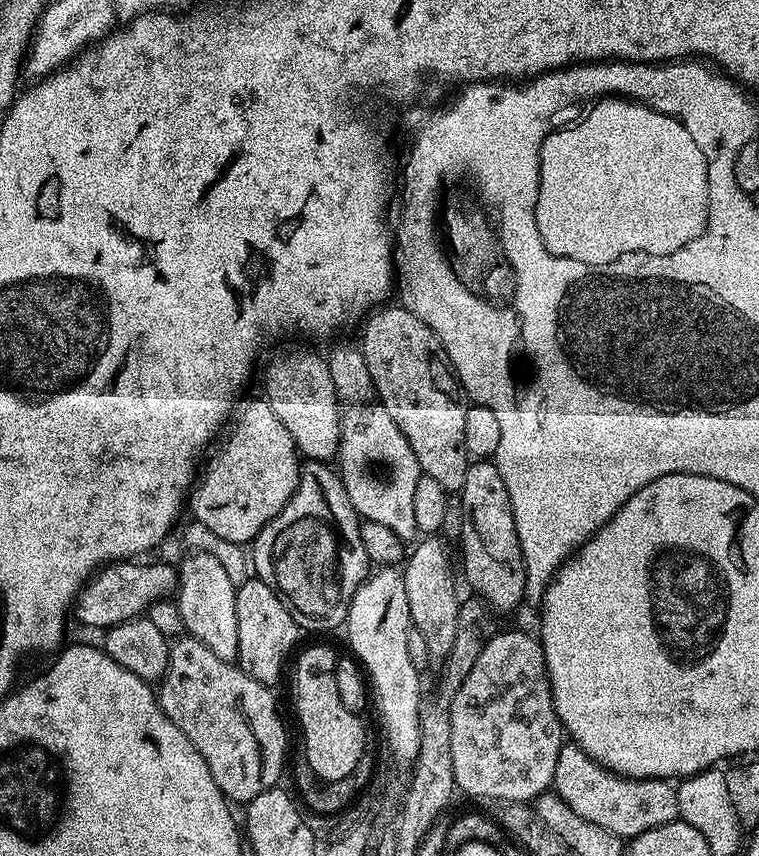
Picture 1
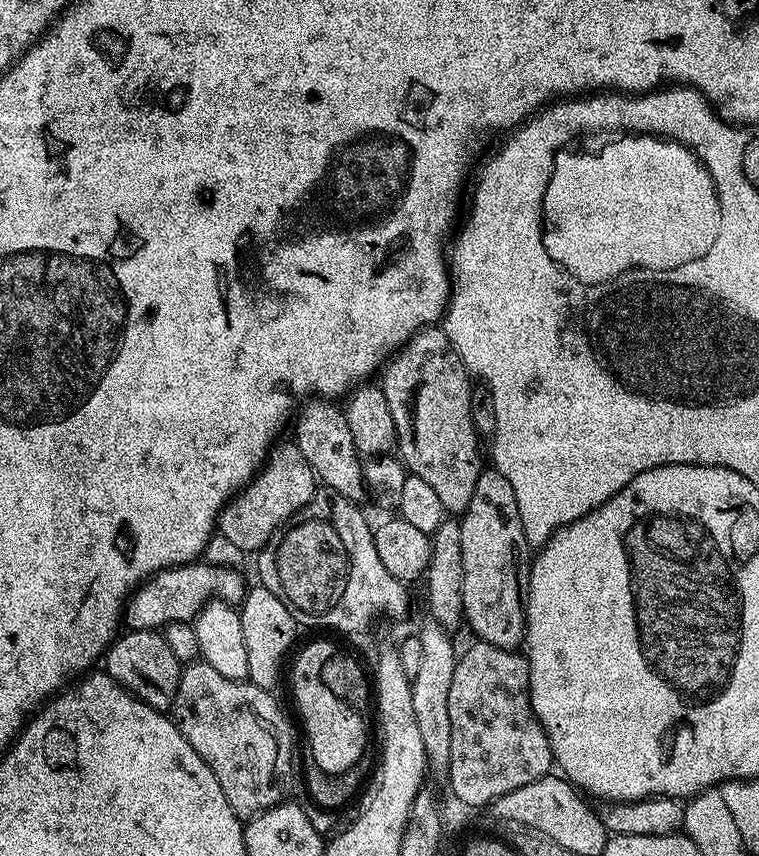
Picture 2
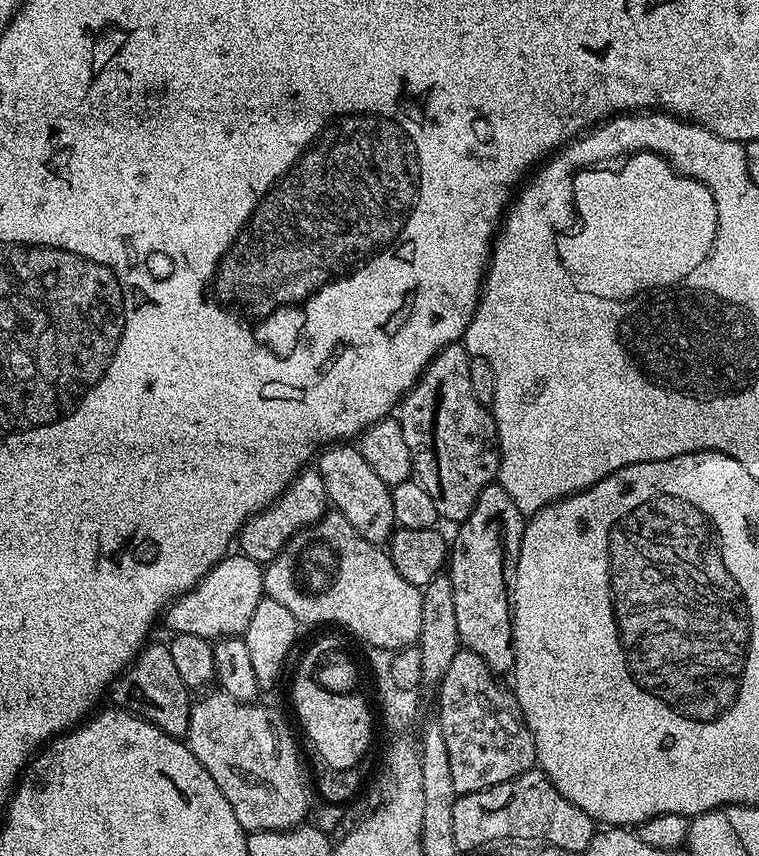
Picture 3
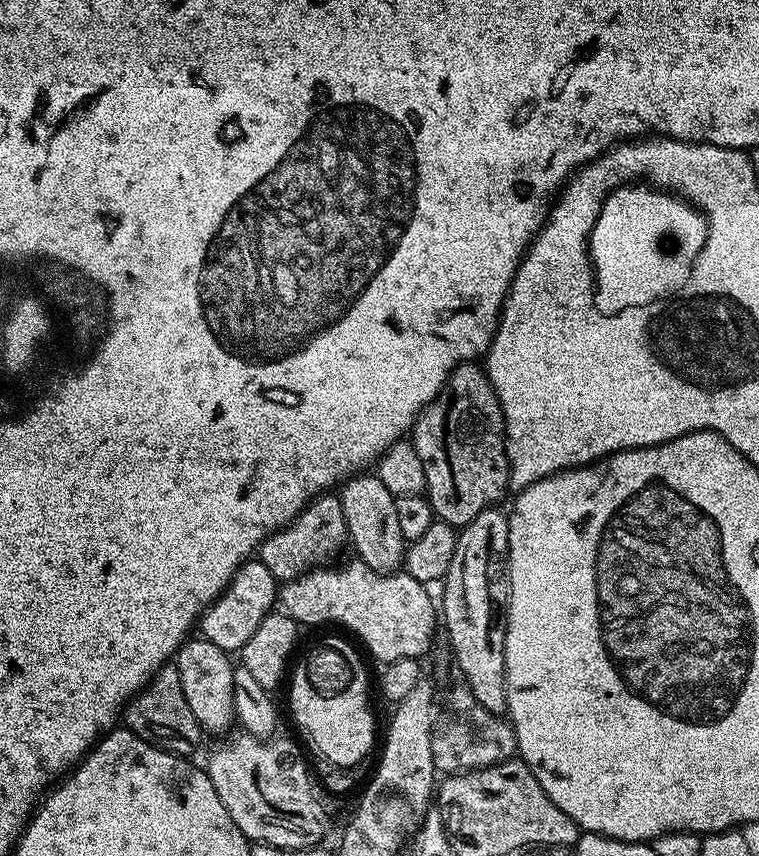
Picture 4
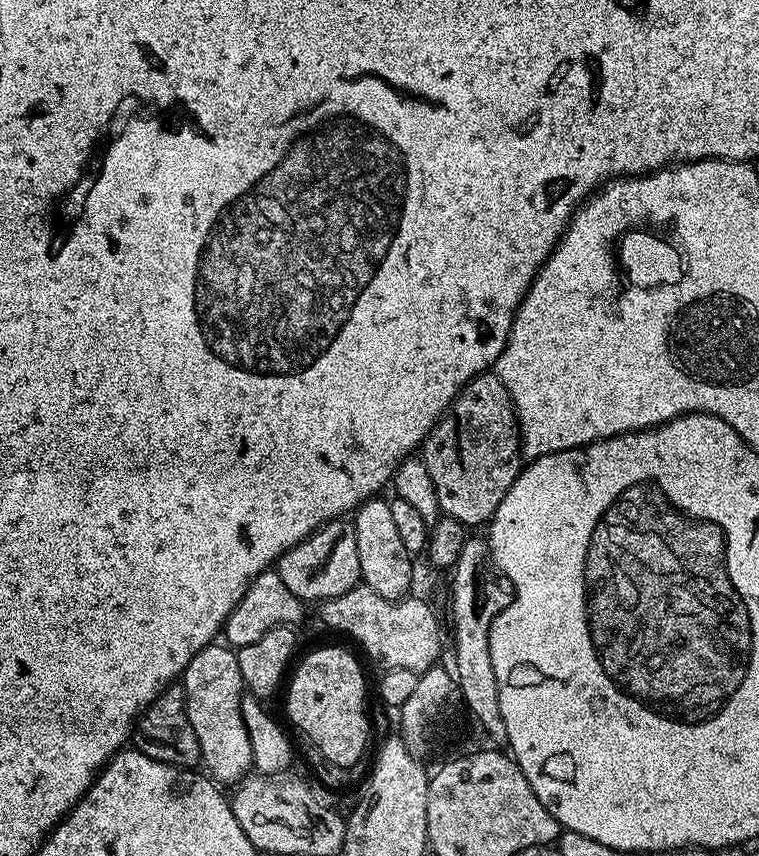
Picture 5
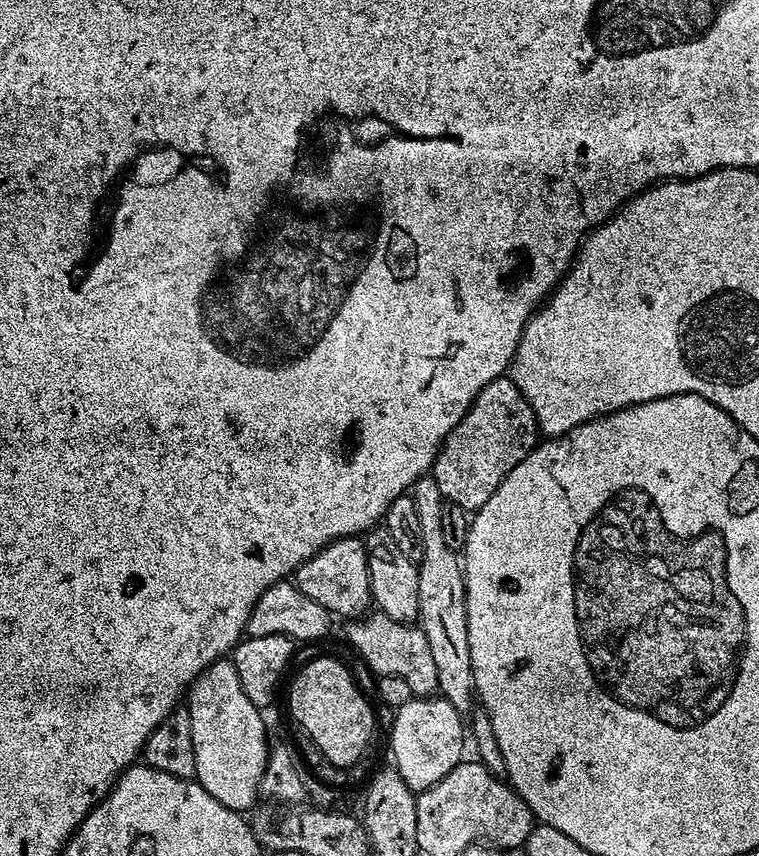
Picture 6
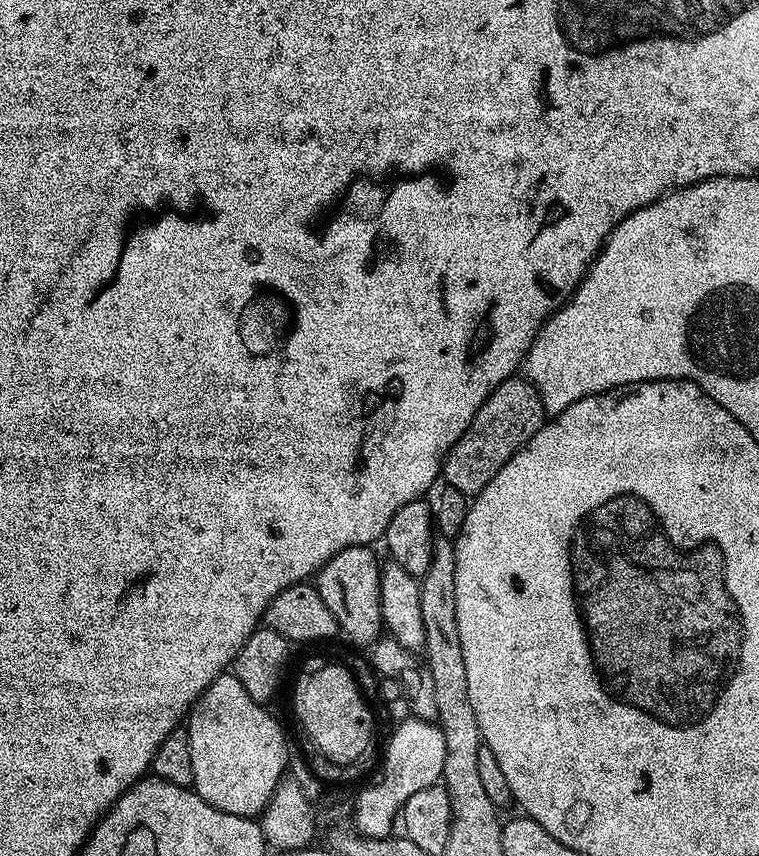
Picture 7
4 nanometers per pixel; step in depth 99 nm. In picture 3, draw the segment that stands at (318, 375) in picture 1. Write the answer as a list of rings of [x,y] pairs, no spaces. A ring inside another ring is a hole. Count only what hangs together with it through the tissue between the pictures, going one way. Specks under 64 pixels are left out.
[[[355,443],[329,444],[319,453],[319,460],[318,471],[322,474],[322,482],[326,482],[331,507],[341,512],[346,522],[350,522],[350,526],[354,526],[354,530],[358,530],[362,538],[366,538],[371,544],[383,545],[397,527],[390,485],[382,482],[382,478],[378,478],[374,470],[370,470],[370,462],[362,458]]]

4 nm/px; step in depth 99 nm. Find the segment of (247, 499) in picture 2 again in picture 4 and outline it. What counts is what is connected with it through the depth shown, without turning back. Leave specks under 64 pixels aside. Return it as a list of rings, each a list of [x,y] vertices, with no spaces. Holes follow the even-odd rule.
[[[321,494],[312,497],[297,516],[286,527],[276,532],[271,532],[261,542],[258,549],[258,558],[274,574],[278,582],[295,580],[296,577],[311,572],[313,568],[327,565],[331,556],[340,552],[340,547],[345,547],[348,540],[348,527],[346,514],[342,514],[342,502],[339,495]]]

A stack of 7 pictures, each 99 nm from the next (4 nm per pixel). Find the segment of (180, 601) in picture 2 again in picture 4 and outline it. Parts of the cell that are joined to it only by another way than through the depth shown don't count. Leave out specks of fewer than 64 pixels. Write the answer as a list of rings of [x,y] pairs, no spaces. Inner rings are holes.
[[[250,558],[235,574],[226,590],[212,604],[204,609],[204,615],[198,621],[198,632],[203,639],[214,642],[223,652],[239,653],[246,642],[250,642],[250,634],[258,630],[262,618],[266,618],[278,604],[278,581],[259,558]]]

